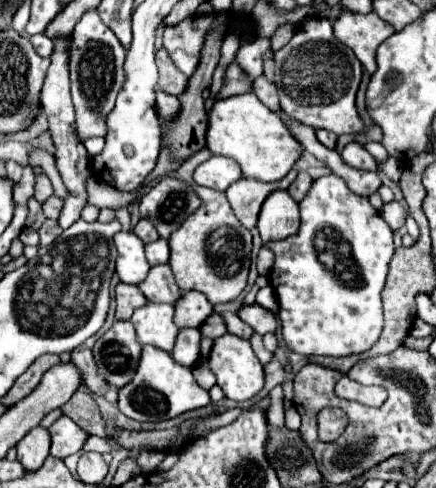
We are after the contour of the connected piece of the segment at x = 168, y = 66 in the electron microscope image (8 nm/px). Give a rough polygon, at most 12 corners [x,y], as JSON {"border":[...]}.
{"border":[[164,48],[156,52],[160,74],[156,88],[182,96],[188,78]]}

